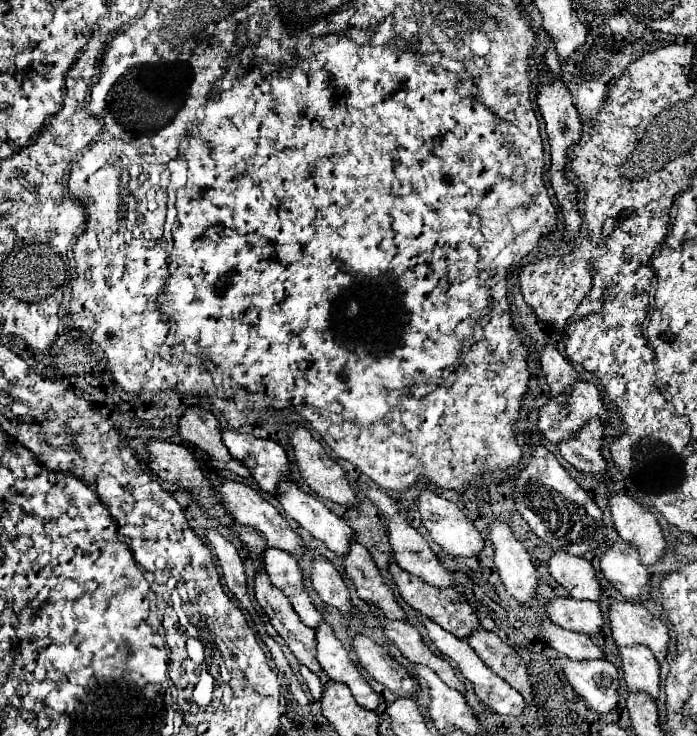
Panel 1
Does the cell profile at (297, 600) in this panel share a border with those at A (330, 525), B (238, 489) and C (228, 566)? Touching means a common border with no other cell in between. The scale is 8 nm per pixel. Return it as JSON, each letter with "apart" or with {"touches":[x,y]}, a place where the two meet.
{"A":"apart","B":{"touches":[281,549]},"C":"apart"}

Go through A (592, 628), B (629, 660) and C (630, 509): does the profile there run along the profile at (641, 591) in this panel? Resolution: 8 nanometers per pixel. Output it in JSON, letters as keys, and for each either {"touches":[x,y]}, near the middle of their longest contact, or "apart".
{"A":"apart","B":"apart","C":{"touches":[635,548]}}

